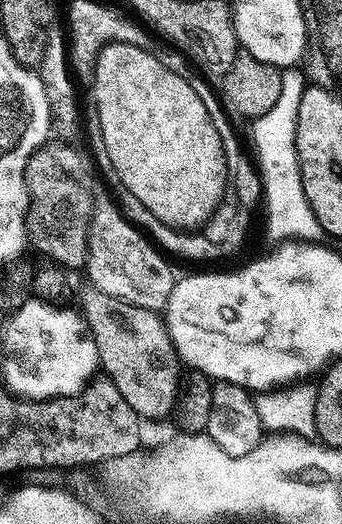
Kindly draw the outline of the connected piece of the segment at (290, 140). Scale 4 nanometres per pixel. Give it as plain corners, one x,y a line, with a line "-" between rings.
287,67
282,70
280,95
276,98
276,104
268,111
264,111
264,115
253,118
255,153
253,156
256,158
257,170
261,174
267,235
278,237
274,239
313,241
316,237
316,222
312,207
304,195
294,142
300,95
304,95
304,91
308,88
307,74
303,70
301,73
300,70
298,67

